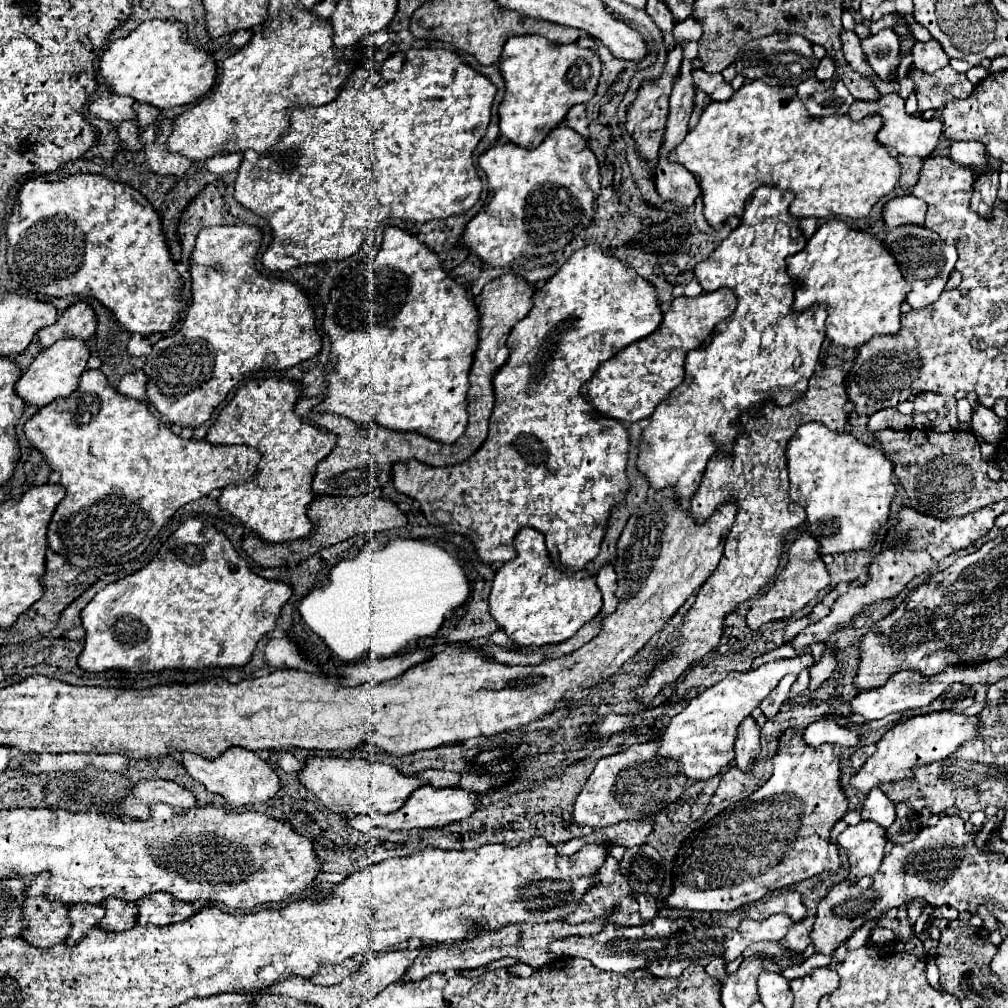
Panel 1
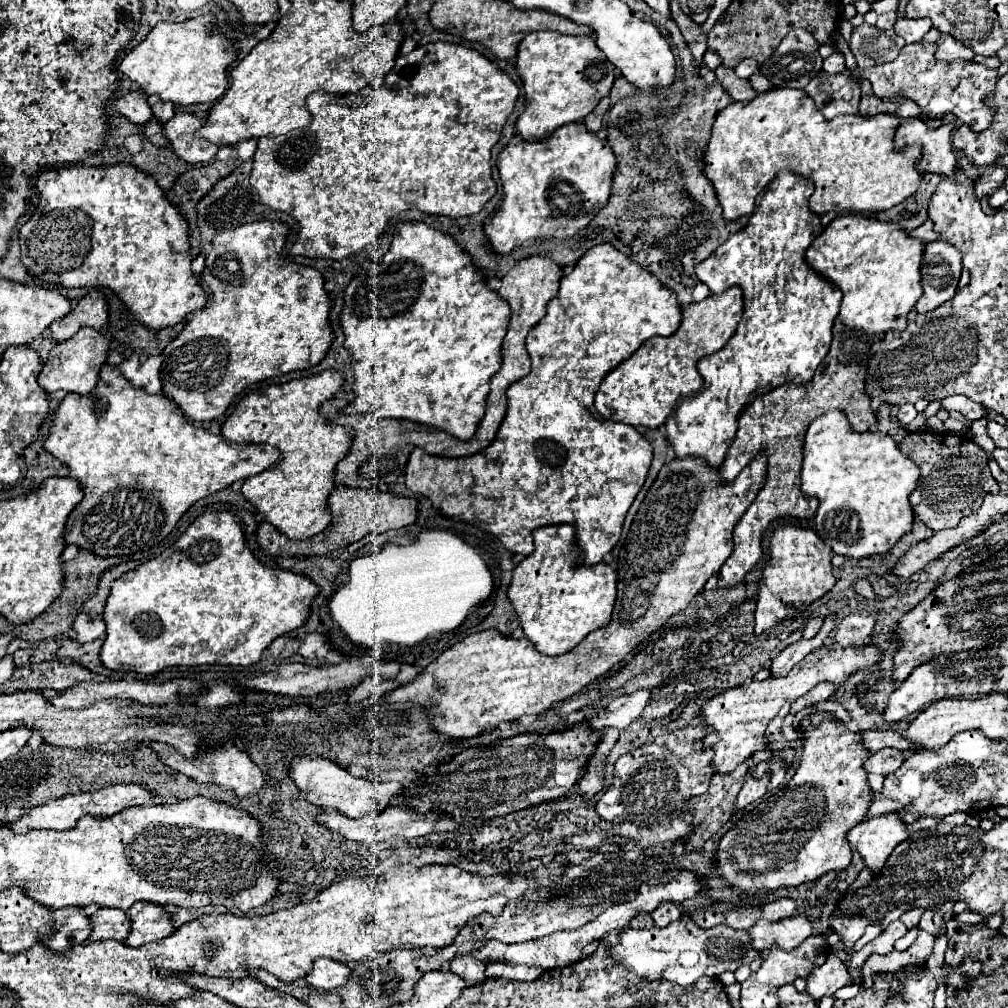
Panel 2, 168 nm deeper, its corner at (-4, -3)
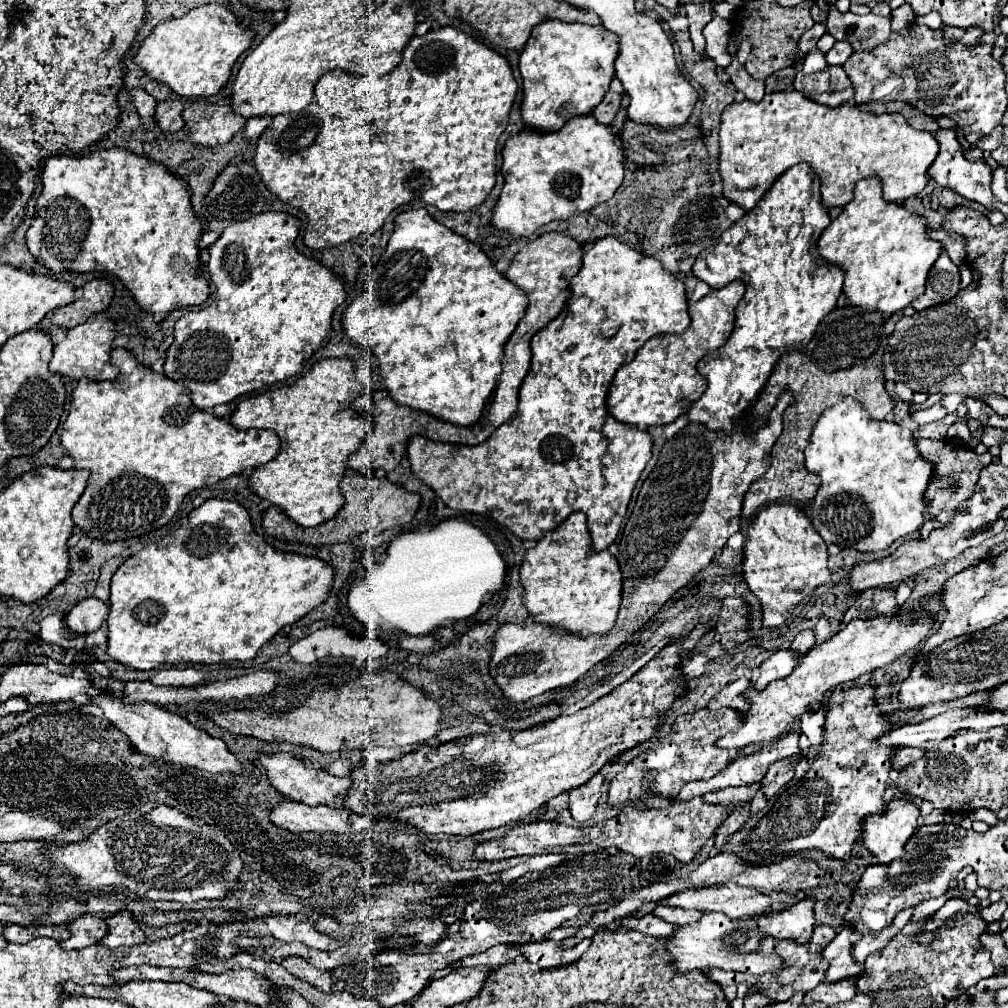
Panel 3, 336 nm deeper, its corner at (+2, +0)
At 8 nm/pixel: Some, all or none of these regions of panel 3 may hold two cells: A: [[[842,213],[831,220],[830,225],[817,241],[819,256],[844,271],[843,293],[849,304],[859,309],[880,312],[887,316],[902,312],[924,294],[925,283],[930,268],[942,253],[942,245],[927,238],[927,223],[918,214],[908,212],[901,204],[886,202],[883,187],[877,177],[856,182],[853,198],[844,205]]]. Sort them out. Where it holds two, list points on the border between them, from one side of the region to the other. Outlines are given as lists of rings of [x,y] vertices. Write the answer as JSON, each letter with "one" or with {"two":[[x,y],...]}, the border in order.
{"A":"one"}

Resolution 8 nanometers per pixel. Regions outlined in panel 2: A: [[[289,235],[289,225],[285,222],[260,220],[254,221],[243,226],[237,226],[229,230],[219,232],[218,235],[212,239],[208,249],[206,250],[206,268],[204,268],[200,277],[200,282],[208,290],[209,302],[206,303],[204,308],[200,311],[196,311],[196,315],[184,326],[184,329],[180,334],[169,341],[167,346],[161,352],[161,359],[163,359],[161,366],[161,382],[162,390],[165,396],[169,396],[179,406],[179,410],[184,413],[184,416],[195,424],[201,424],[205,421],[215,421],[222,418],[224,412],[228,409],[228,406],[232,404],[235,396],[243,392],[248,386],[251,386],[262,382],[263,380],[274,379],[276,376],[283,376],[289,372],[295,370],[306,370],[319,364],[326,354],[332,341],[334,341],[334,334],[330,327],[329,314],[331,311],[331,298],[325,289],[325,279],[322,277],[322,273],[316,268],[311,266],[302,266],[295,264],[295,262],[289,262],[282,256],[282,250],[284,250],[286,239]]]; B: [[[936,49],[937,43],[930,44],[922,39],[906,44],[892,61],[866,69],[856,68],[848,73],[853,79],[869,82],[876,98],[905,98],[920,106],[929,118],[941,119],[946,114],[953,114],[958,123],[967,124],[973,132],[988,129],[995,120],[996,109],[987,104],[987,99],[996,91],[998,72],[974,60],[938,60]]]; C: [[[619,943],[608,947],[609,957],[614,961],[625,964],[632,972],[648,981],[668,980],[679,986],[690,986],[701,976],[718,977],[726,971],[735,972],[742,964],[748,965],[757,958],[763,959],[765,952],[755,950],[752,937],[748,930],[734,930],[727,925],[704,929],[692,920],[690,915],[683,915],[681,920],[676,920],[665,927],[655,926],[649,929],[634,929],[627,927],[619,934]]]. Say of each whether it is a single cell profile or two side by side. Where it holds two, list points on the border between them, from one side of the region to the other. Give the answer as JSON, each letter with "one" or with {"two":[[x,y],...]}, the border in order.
{"A":"one","B":"one","C":"one"}

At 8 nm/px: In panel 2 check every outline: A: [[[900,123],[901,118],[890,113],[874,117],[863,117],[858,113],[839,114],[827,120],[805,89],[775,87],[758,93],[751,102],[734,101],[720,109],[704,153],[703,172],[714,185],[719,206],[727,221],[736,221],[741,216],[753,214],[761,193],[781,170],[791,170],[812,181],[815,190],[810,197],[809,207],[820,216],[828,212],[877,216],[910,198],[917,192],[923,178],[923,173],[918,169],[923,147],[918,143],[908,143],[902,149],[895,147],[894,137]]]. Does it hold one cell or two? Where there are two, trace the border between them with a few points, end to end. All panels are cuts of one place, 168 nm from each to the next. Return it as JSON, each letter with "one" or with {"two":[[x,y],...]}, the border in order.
{"A":"one"}

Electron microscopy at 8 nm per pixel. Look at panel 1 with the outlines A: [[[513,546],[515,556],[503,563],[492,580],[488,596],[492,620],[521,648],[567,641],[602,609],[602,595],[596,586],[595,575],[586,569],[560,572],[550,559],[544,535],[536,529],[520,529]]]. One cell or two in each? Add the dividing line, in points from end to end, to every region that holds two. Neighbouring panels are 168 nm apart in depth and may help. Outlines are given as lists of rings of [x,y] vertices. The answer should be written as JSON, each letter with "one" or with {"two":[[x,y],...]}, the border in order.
{"A":"one"}

